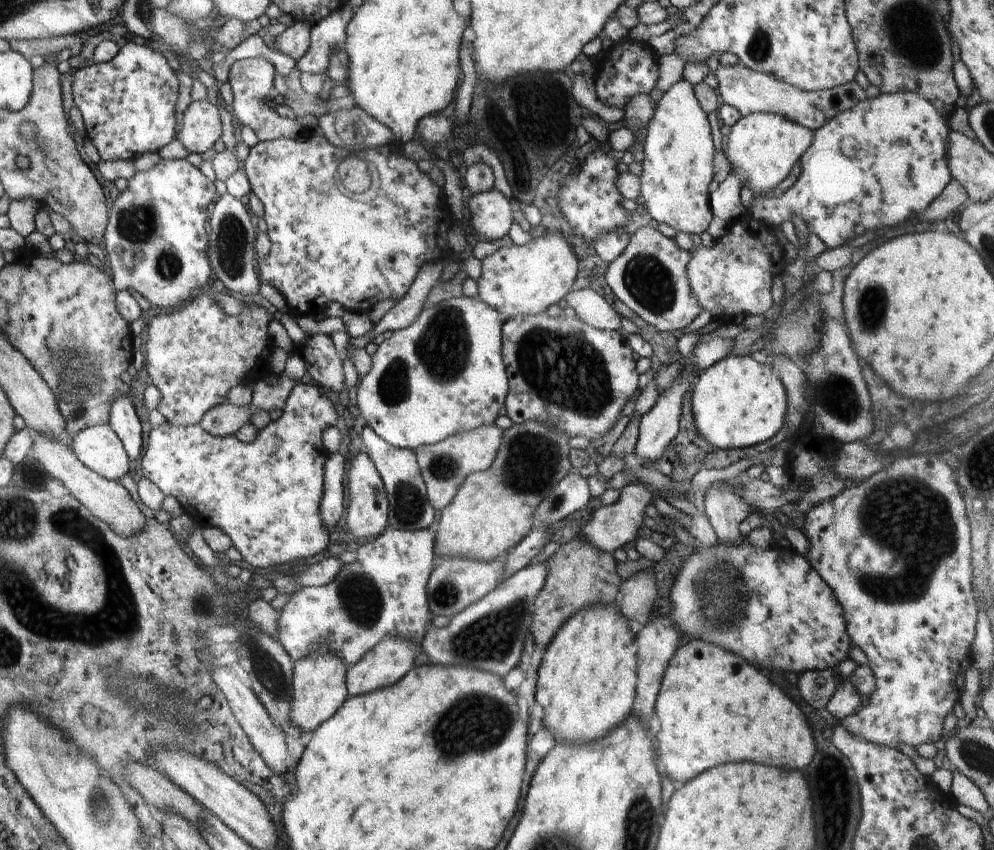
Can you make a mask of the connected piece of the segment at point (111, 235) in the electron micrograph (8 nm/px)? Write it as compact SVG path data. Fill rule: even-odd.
M161 158L154 168L134 173L128 180L128 187L114 200L112 220L108 220L108 236L104 236L109 256L107 267L112 269L116 290L131 288L154 307L168 308L184 304L192 290L209 284L214 274L207 255L207 225L217 198L214 183L186 159Z

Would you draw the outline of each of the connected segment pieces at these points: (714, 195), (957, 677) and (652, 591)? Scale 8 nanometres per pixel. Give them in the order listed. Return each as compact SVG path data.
M730 172L716 190L709 193L709 204L714 216L727 222L739 220L747 216L747 208L740 200L740 178Z
M918 454L918 456L893 459L890 466L886 466L880 472L875 472L863 481L857 481L854 486L840 492L840 496L810 508L803 515L801 524L801 529L810 542L810 548L804 557L820 575L820 578L832 589L834 596L840 602L844 612L844 620L846 620L848 636L850 636L852 643L866 654L867 666L871 668L874 678L876 678L876 690L869 698L870 704L862 706L856 714L839 720L840 725L844 726L848 732L852 732L854 736L860 736L866 742L892 748L895 748L896 744L902 744L902 742L916 747L920 744L935 743L940 740L945 734L942 727L944 718L953 712L952 708L956 708L956 704L960 704L961 693L965 689L964 673L973 665L973 654L970 652L970 648L975 639L978 614L973 592L974 586L972 585L972 566L970 565L970 552L972 550L970 523L955 472L952 472L952 468L948 464L944 464L944 460L938 454Z
M642 569L632 575L630 580L621 583L616 609L624 618L628 618L628 622L638 622L640 630L654 615L651 611L657 594L654 573Z

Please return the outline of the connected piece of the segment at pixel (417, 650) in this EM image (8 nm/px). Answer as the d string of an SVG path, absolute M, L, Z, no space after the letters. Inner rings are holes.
M388 636L380 640L368 654L364 654L356 664L349 665L346 675L346 686L349 697L362 696L380 688L394 686L414 666L414 660L421 653L420 643L408 642L400 636Z

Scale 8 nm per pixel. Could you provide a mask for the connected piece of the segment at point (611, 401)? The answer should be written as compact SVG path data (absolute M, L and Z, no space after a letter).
M540 313L534 316L518 314L506 320L501 328L502 358L510 381L505 398L507 416L514 424L528 420L540 420L540 424L554 426L562 434L584 436L599 443L607 435L624 405L638 392L639 373L636 371L634 351L620 332L592 328L576 316L551 317Z

